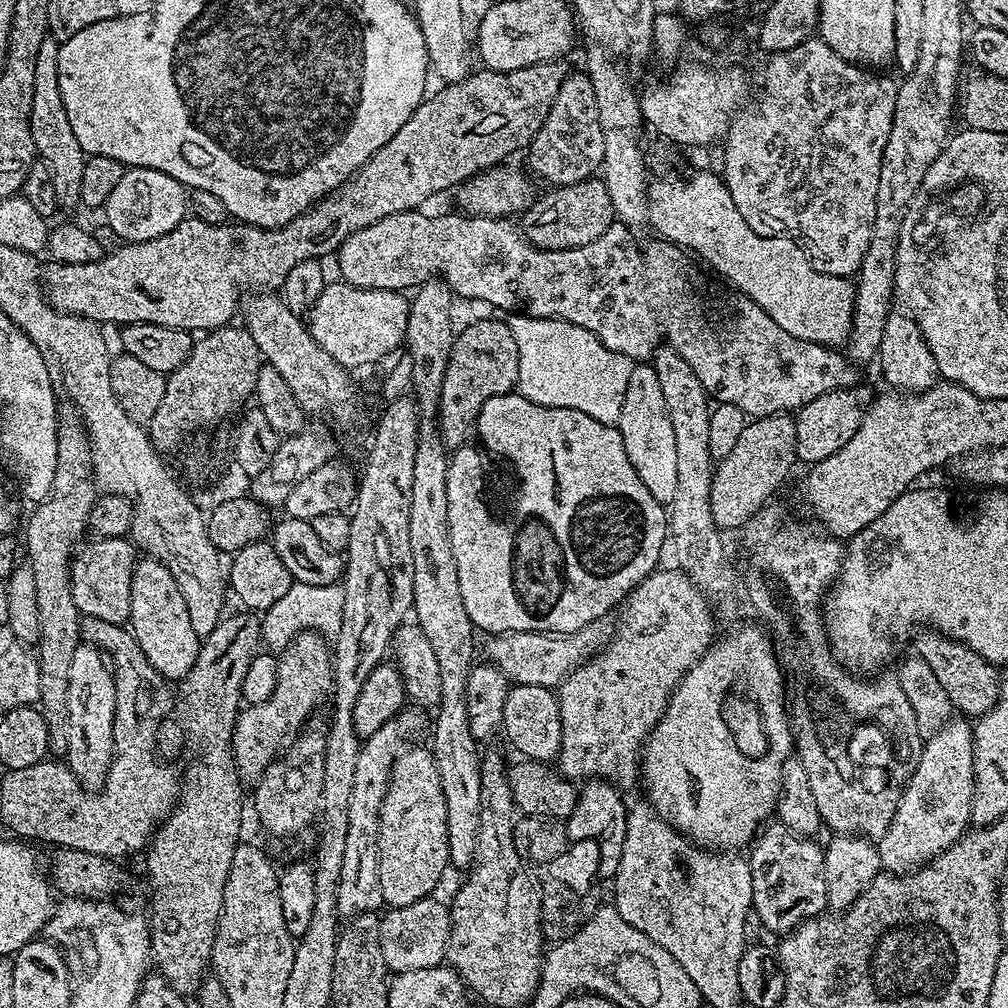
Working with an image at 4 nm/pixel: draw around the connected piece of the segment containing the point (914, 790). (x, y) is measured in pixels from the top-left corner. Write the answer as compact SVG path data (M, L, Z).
M953 718L941 726L938 731L927 737L924 749L918 758L918 766L904 787L898 810L890 822L890 830L882 834L878 841L880 850L880 867L892 874L916 872L926 866L938 854L942 854L954 842L969 831L972 824L972 799L976 793L974 778L974 746L972 745L973 725L964 718Z

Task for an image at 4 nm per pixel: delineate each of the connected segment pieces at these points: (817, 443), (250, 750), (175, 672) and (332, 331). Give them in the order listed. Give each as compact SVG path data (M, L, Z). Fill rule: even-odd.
M860 382L851 388L830 390L814 398L814 402L799 408L794 416L797 461L804 463L805 460L805 465L811 466L822 462L822 458L830 458L830 454L842 450L842 446L846 446L846 442L850 442L850 438L858 434L858 426L862 426L862 420L868 413L873 399L874 392Z
M301 634L291 640L279 653L276 665L278 683L274 685L274 694L270 694L266 702L247 705L236 717L236 729L232 735L232 757L236 760L236 771L244 782L255 782L263 776L272 761L281 755L285 745L313 715L311 712L323 700L325 703L332 691L330 644L319 635Z
M155 558L137 559L130 582L127 623L132 637L138 646L142 646L146 658L150 658L150 666L154 666L154 670L158 670L158 674L162 674L165 680L179 682L186 674L190 674L198 658L202 637L194 634L194 625L186 610L186 598L182 598L182 590L178 590L174 574L166 570L162 561Z
M343 282L325 283L322 294L318 294L316 301L306 313L308 333L338 362L343 368L357 370L364 368L367 364L379 365L383 356L391 355L397 351L396 347L404 344L406 334L406 322L408 321L409 297L404 292L391 292L381 288L355 288L353 284Z

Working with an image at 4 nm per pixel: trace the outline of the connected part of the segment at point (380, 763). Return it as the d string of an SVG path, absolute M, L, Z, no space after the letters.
M405 707L393 720L386 722L382 730L370 734L370 738L361 743L358 766L354 769L354 791L350 793L350 810L346 818L346 846L343 847L342 853L342 876L338 878L336 891L336 912L341 918L351 918L363 912L379 913L385 907L382 886L378 883L378 822L382 810L382 798L388 789L388 779L394 762L415 741L412 739L424 728L423 714L425 715L419 707Z

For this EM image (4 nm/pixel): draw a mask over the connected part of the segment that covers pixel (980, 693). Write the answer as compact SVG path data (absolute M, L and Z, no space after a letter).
M920 630L915 633L915 655L921 656L938 677L938 682L946 689L953 709L961 717L979 718L984 716L998 702L1000 697L1001 669L991 664L978 650L970 650L962 640L951 640L949 636L935 630Z

